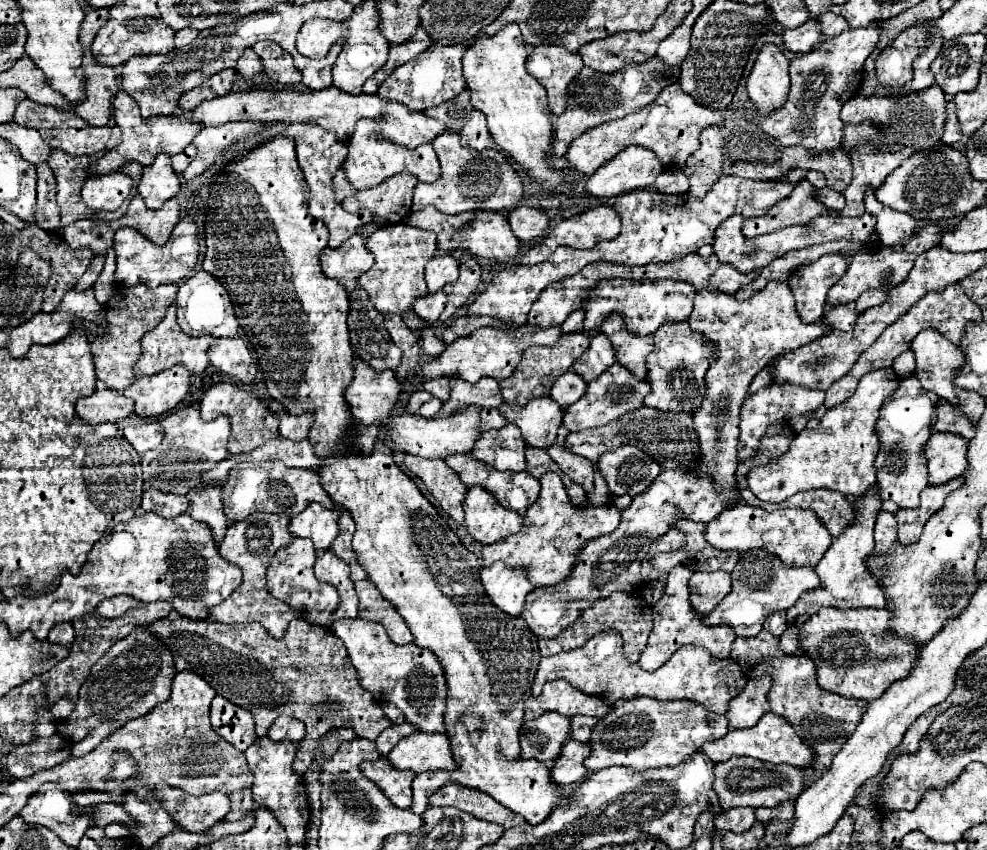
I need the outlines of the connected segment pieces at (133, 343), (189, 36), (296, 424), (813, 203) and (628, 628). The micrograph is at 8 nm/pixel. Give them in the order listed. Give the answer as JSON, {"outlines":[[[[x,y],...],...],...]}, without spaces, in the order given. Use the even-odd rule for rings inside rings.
{"outlines":[[[[134,285],[122,291],[118,289],[116,295],[110,297],[110,301],[106,303],[110,331],[90,343],[96,365],[96,377],[104,381],[110,389],[126,389],[130,383],[134,383],[132,365],[136,363],[136,357],[140,357],[140,339],[164,319],[166,309],[176,299],[176,291],[176,285],[160,285],[156,289],[148,289],[146,285]]],[[[182,29],[182,31],[176,33],[176,47],[182,49],[188,43],[192,43],[196,37],[198,37],[198,31],[196,29]]],[[[276,411],[274,413],[280,421],[278,425],[278,433],[284,437],[284,439],[292,439],[292,441],[302,441],[308,437],[308,431],[314,423],[314,417],[312,413],[304,413],[304,415],[290,415],[286,411]]],[[[806,179],[800,181],[792,189],[792,193],[786,199],[782,199],[776,207],[772,207],[766,215],[744,219],[742,233],[746,237],[758,237],[758,235],[772,233],[776,229],[784,229],[790,225],[808,223],[812,217],[818,217],[818,215],[838,217],[836,211],[830,211],[826,205],[820,205],[820,201],[812,197],[812,193],[814,193],[814,187]]],[[[612,593],[612,597],[606,597],[604,601],[596,601],[596,605],[592,605],[592,609],[588,609],[588,613],[584,613],[584,617],[580,617],[580,621],[576,621],[576,625],[568,627],[564,633],[564,649],[576,649],[580,645],[584,645],[592,635],[606,631],[606,629],[616,629],[624,635],[624,657],[628,657],[630,661],[638,661],[642,649],[648,643],[648,635],[652,631],[652,611],[650,605],[638,595],[634,593]]]]}

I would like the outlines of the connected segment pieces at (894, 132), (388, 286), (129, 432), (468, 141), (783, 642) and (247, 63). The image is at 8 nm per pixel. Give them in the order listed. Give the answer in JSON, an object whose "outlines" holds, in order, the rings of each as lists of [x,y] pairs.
{"outlines":[[[[932,85],[922,91],[914,93],[902,93],[902,95],[854,95],[850,101],[844,103],[840,113],[844,123],[864,123],[870,121],[880,131],[880,145],[874,147],[874,143],[858,141],[850,151],[850,161],[854,167],[854,177],[850,187],[844,191],[846,195],[846,207],[840,211],[842,217],[860,217],[864,215],[864,189],[868,185],[880,187],[880,183],[896,169],[904,159],[910,155],[930,149],[940,143],[944,121],[946,121],[946,95],[938,85]]],[[[405,223],[384,225],[367,238],[366,247],[375,255],[376,260],[374,267],[366,273],[366,289],[364,289],[368,297],[372,297],[374,307],[380,313],[396,313],[396,315],[412,311],[412,299],[428,295],[424,281],[424,267],[434,257],[436,233]]],[[[158,421],[140,423],[140,425],[128,425],[124,429],[124,439],[138,451],[144,453],[148,449],[156,449],[164,437],[162,425]]],[[[476,109],[472,111],[470,121],[460,131],[460,139],[462,139],[462,145],[474,147],[478,151],[482,151],[482,149],[492,145],[492,135],[488,133],[488,127],[486,127],[486,121],[484,121],[484,113],[480,113]]],[[[788,627],[788,629],[786,629],[786,633],[780,637],[780,647],[782,647],[786,653],[802,655],[802,651],[800,651],[800,639],[798,639],[798,633],[796,633],[796,627]]],[[[246,49],[244,55],[238,59],[236,71],[238,71],[244,79],[252,79],[254,75],[262,73],[262,69],[260,69],[260,59],[256,57],[256,53],[254,53],[252,49]]]]}

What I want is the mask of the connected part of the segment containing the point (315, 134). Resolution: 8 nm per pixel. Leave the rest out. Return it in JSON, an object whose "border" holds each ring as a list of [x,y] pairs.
{"border":[[[288,125],[284,135],[288,139],[294,141],[296,145],[296,159],[298,165],[306,177],[306,183],[310,187],[310,213],[312,217],[321,219],[326,223],[328,231],[330,231],[330,241],[328,247],[336,249],[340,247],[346,239],[350,239],[352,235],[360,235],[360,229],[372,221],[370,211],[364,213],[349,213],[340,207],[340,203],[334,197],[334,185],[332,179],[336,175],[336,171],[342,167],[346,155],[348,155],[348,145],[344,141],[340,141],[336,137],[336,133],[320,127],[320,125]]]}

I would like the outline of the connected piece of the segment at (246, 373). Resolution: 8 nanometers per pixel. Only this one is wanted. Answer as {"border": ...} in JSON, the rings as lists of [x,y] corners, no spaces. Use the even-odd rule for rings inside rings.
{"border":[[[240,337],[216,339],[212,349],[208,349],[208,359],[218,371],[232,375],[242,385],[256,381],[256,365],[252,363],[252,355]]]}

